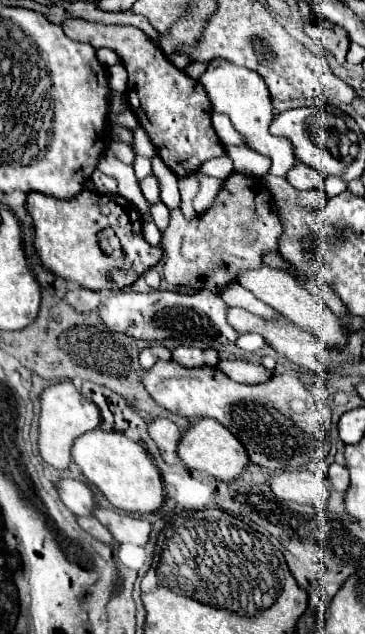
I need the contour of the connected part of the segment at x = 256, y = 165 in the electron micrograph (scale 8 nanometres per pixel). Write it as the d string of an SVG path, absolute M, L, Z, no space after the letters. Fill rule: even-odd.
M227 147L227 155L233 159L235 169L243 173L253 173L255 177L265 177L269 171L269 159L247 147Z

